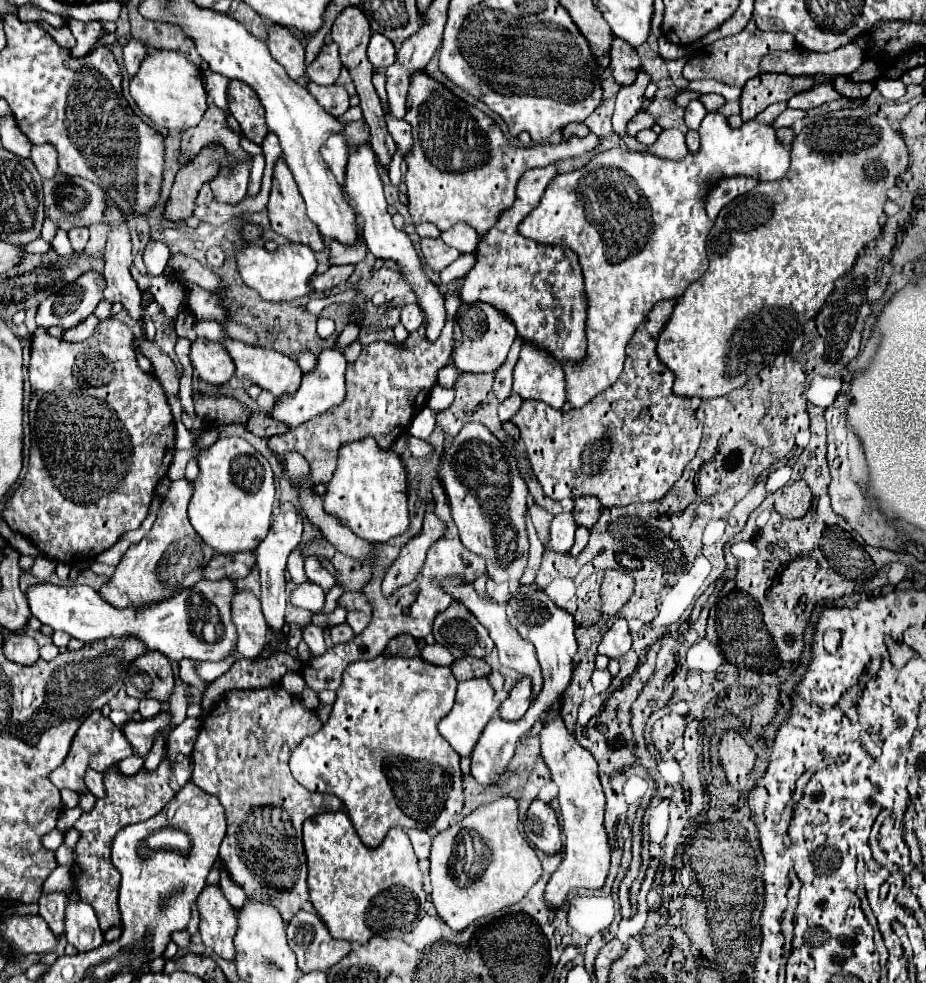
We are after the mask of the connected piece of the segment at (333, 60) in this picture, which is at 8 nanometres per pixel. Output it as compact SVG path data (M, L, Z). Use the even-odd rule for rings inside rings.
M326 44L318 58L306 68L306 76L316 84L334 84L340 76L342 60L338 56L336 44Z

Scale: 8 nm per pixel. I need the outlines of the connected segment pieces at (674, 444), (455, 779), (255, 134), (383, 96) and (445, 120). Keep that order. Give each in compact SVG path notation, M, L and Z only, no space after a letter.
M676 298L664 300L648 312L626 346L626 362L620 378L588 404L564 412L540 400L524 400L520 410L514 414L512 422L520 430L532 470L548 498L562 500L596 496L606 508L660 500L676 484L676 480L680 480L686 464L696 456L702 436L702 422L696 420L696 414L690 408L690 398L676 396L672 392L676 376L656 356L656 340L664 330L664 324L670 320L676 302Z
M378 656L376 660L364 660L364 662L354 662L346 668L344 676L342 676L342 686L336 690L338 698L332 706L332 714L330 720L320 728L320 732L316 732L314 736L308 736L306 740L300 742L300 746L292 752L290 756L290 770L292 776L310 792L330 792L332 796L340 798L342 804L346 806L346 812L354 824L356 834L360 836L360 840L364 842L364 846L368 848L376 848L382 844L384 836L388 834L390 828L400 826L404 830L410 828L422 828L422 830L446 830L452 822L456 822L460 818L460 812L464 808L464 792L462 792L462 772L460 772L460 756L456 752L452 752L450 744L440 736L438 732L438 724L444 716L448 716L448 712L452 710L454 704L454 696L456 696L456 678L452 676L448 666L434 666L422 658L382 658Z
M232 80L228 88L228 106L232 116L238 120L244 138L254 144L262 144L268 128L264 122L264 108L252 88L248 84L240 84L240 80Z
M374 70L372 76L372 83L380 97L384 113L388 113L388 100L386 92L386 77L382 71Z
M416 72L410 80L412 82L406 98L408 112L404 120L412 126L412 134L414 134L414 150L410 152L410 156L406 156L408 210L414 224L432 222L438 226L440 232L444 232L458 222L468 222L470 226L476 228L478 234L484 234L488 228L492 228L498 214L510 208L510 204L514 202L516 182L526 170L548 166L548 164L554 164L556 160L592 152L600 144L600 136L588 134L586 138L570 138L568 142L560 142L558 146L544 144L540 148L518 148L500 132L500 128L488 116L484 116L478 108L468 106L458 98L454 98L442 84L428 78L424 72Z

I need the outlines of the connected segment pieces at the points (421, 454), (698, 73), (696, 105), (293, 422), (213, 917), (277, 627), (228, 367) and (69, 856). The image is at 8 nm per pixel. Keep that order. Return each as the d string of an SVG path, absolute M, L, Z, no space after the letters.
M408 436L406 444L408 444L408 452L410 452L412 456L416 456L416 458L426 458L426 456L430 456L430 446L428 446L424 440L418 440L418 438L414 438L414 436Z
M750 20L742 32L728 36L728 38L722 38L722 40L716 40L714 44L706 46L702 52L690 56L684 70L682 70L682 76L686 80L714 78L722 84L742 88L750 78L764 74L764 70L760 68L760 62L766 54L776 52L776 50L792 52L794 48L796 48L796 42L794 42L792 34L788 34L788 32L764 32L764 30L756 28L754 20Z
M692 100L690 102L690 122L696 124L696 130L698 130L704 116L706 116L706 108L700 104L700 100Z
M324 350L318 356L318 366L312 374L304 374L300 390L296 394L292 394L290 398L282 398L276 402L274 410L270 415L280 421L290 424L290 426L300 426L304 422L308 422L310 418L314 418L316 414L322 414L334 406L338 406L344 400L344 374L346 374L346 360L338 350Z
M206 886L198 900L200 934L206 946L212 946L214 954L224 960L234 960L232 936L236 936L236 912L224 898L218 886Z
M284 502L278 510L278 516L272 520L270 532L264 538L264 542L260 542L260 546L256 548L256 564L260 568L260 582L262 582L262 614L266 618L266 624L270 628L270 634L276 636L282 630L285 624L286 604L288 604L288 594L286 594L286 580L284 580L284 568L286 568L286 558L288 554L300 544L300 536L302 536L302 514L298 512L296 506L292 506L290 502Z
M196 338L190 348L190 360L198 376L214 386L226 384L234 376L234 364L222 342Z
M60 846L60 848L56 850L56 860L58 860L58 864L62 864L62 866L72 866L72 864L74 864L74 850L70 850L70 848L66 848L66 846Z

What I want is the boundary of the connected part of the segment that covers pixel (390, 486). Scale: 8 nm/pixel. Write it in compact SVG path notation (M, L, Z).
M364 438L358 442L344 444L338 452L338 468L334 478L328 482L328 492L324 494L324 510L334 514L348 524L348 528L368 542L388 542L394 536L400 536L410 528L410 512L408 512L408 472L400 460L400 456L392 450L382 450L372 438Z

